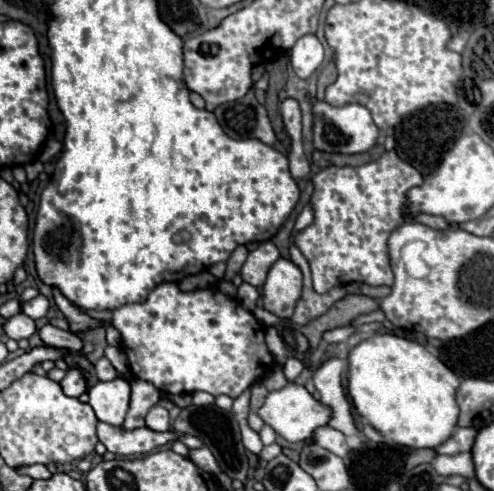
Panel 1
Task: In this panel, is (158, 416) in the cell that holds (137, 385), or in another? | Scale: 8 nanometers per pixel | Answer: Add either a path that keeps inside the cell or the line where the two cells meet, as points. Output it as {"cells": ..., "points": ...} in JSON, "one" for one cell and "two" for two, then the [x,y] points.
{"cells":"two","points":[[145,427],[146,414],[148,414],[150,408],[152,408],[152,406],[159,405],[162,403]]}

